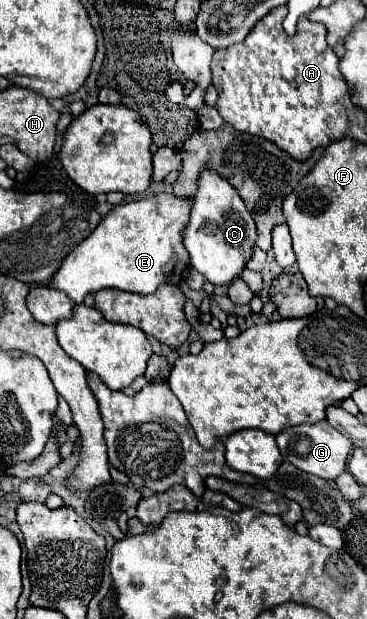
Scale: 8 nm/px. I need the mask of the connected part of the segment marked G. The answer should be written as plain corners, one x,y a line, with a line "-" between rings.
319,421
313,425
295,425
295,427
287,427
285,431
281,431
277,437
277,445
279,451
283,455
285,461
293,463
297,469
311,473
311,475
319,475
321,479
335,479
339,477
339,473
345,471
347,465
347,457
351,451
351,441
347,437
343,437
337,429
333,429
327,421

